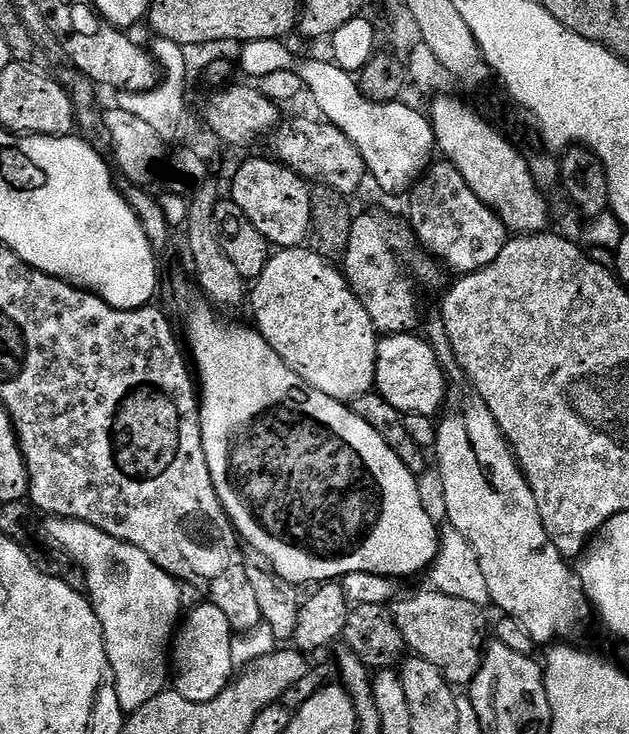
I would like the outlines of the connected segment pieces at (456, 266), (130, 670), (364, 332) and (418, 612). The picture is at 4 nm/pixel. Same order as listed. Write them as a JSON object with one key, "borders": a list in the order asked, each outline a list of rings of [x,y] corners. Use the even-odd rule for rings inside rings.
{"borders":[[[[433,163],[407,193],[406,200],[406,220],[419,247],[429,257],[437,256],[441,260],[439,263],[455,274],[477,272],[490,266],[508,245],[510,233],[507,226],[500,221],[498,214],[494,214],[494,210],[490,210],[490,206],[486,206],[486,202],[478,199],[470,186],[466,186],[466,178],[458,174],[453,164]]],[[[49,519],[46,536],[82,566],[88,583],[87,595],[104,631],[120,708],[126,714],[137,712],[170,684],[170,649],[182,616],[176,577],[159,568],[138,546],[130,546],[86,522]]],[[[311,247],[282,248],[273,251],[268,265],[250,288],[250,304],[256,315],[255,327],[270,342],[270,346],[314,390],[330,394],[330,398],[351,402],[376,386],[376,346],[378,333],[366,306],[354,294],[343,271],[335,263],[321,258]]],[[[428,590],[397,599],[390,608],[394,622],[402,634],[405,645],[426,662],[438,666],[453,686],[471,685],[484,661],[484,631],[490,624],[484,621],[485,609],[474,602],[450,597],[442,592]]]]}

